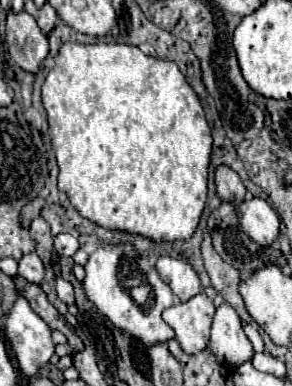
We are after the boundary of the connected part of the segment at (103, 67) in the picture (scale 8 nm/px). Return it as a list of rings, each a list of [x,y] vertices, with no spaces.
[[[64,43],[54,57],[56,67],[52,67],[46,75],[46,81],[42,85],[42,105],[48,115],[50,125],[50,137],[52,137],[52,149],[56,153],[56,161],[60,167],[58,173],[58,189],[66,191],[70,203],[76,207],[76,211],[94,221],[100,227],[106,229],[122,229],[128,233],[144,235],[152,241],[176,241],[176,239],[188,239],[196,231],[196,225],[200,221],[200,215],[206,205],[206,181],[208,181],[208,165],[210,165],[210,149],[212,149],[212,137],[210,127],[204,117],[202,103],[196,95],[196,91],[188,85],[186,77],[178,69],[178,65],[170,59],[160,59],[142,53],[138,47],[128,43],[94,43],[94,45],[82,45],[82,43]]]

